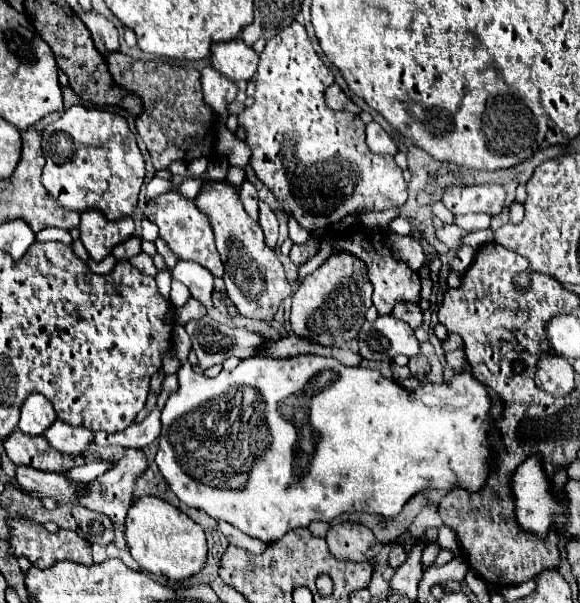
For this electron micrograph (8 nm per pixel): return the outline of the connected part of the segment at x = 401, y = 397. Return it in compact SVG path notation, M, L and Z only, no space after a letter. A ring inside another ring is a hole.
M305 354L305 356L295 356L295 358L253 356L247 360L241 360L235 370L223 370L215 378L207 378L205 374L195 372L191 362L185 360L185 362L181 362L177 376L179 376L179 390L177 390L177 394L169 396L169 400L163 408L163 414L161 414L163 430L159 436L159 452L155 458L161 474L165 476L171 490L183 504L205 510L211 518L225 520L225 522L237 526L247 536L259 538L265 544L277 542L277 538L283 538L289 530L309 526L313 520L331 522L333 518L341 516L343 512L371 512L371 514L381 514L387 518L397 516L401 512L401 508L405 506L405 502L413 494L417 494L425 488L447 488L449 490L459 484L471 492L477 492L489 474L489 454L491 454L489 444L487 444L489 396L487 396L485 386L481 382L477 382L469 372L453 376L453 380L449 384L441 384L441 386L425 384L425 386L417 388L415 392L407 392L405 388L397 386L395 382L383 378L377 370L361 368L361 366L347 368L341 362L337 362L335 358ZM311 384L327 384L327 386L315 388L315 394L311 398ZM261 410L265 414L265 426L269 428L271 442L269 442L267 450L259 456L259 412ZM247 458L255 458L253 466L249 466L249 470L247 470Z

